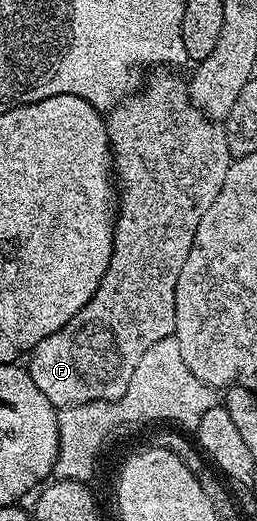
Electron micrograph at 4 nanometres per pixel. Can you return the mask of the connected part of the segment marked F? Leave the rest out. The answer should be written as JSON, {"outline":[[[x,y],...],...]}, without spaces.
{"outline":[[[164,75],[161,79],[156,79],[148,88],[137,90],[135,94],[117,103],[115,107],[107,112],[106,122],[108,125],[108,146],[112,153],[112,169],[115,182],[118,184],[118,210],[114,215],[114,226],[112,228],[112,256],[110,265],[98,285],[98,289],[90,301],[62,329],[50,333],[38,345],[32,348],[27,356],[26,370],[28,375],[46,393],[46,397],[52,402],[53,407],[73,407],[74,405],[86,405],[90,401],[114,401],[126,393],[126,385],[130,385],[130,377],[134,377],[134,369],[138,365],[138,360],[142,358],[142,353],[150,349],[150,345],[155,345],[157,341],[169,338],[176,329],[176,286],[178,285],[178,273],[182,273],[182,265],[186,265],[186,257],[190,253],[190,245],[194,241],[194,233],[206,217],[206,209],[214,205],[214,197],[222,189],[222,181],[226,181],[226,173],[230,169],[233,158],[226,141],[226,133],[219,122],[213,121],[207,115],[192,104],[188,98],[188,88],[185,80],[175,79],[172,75]]]}

